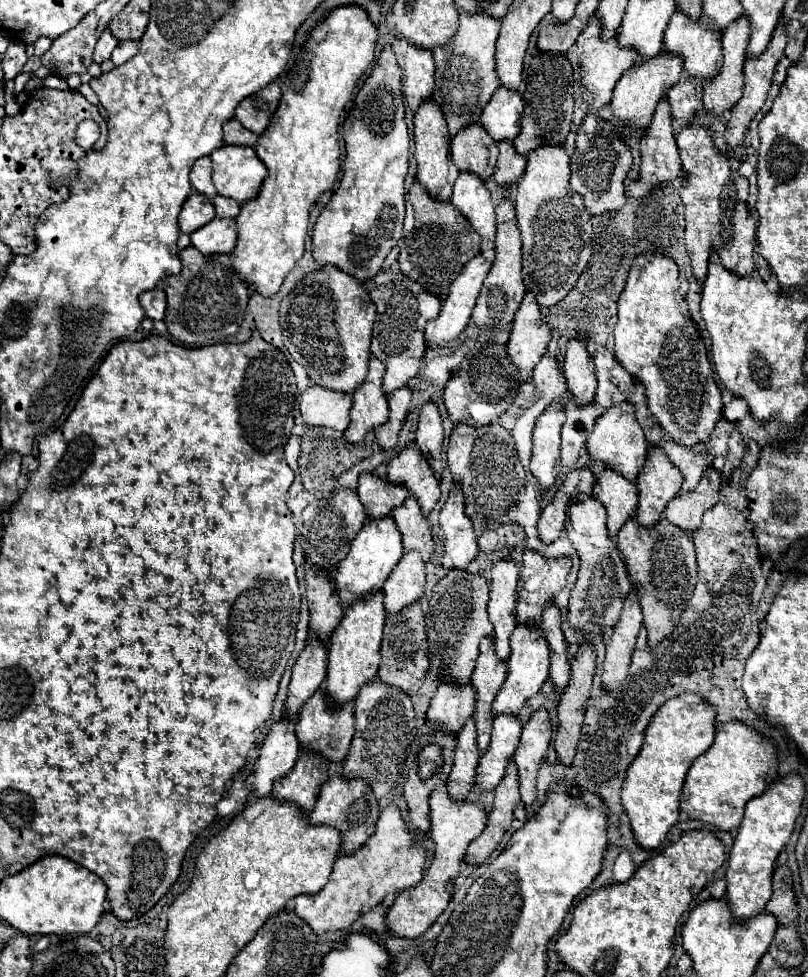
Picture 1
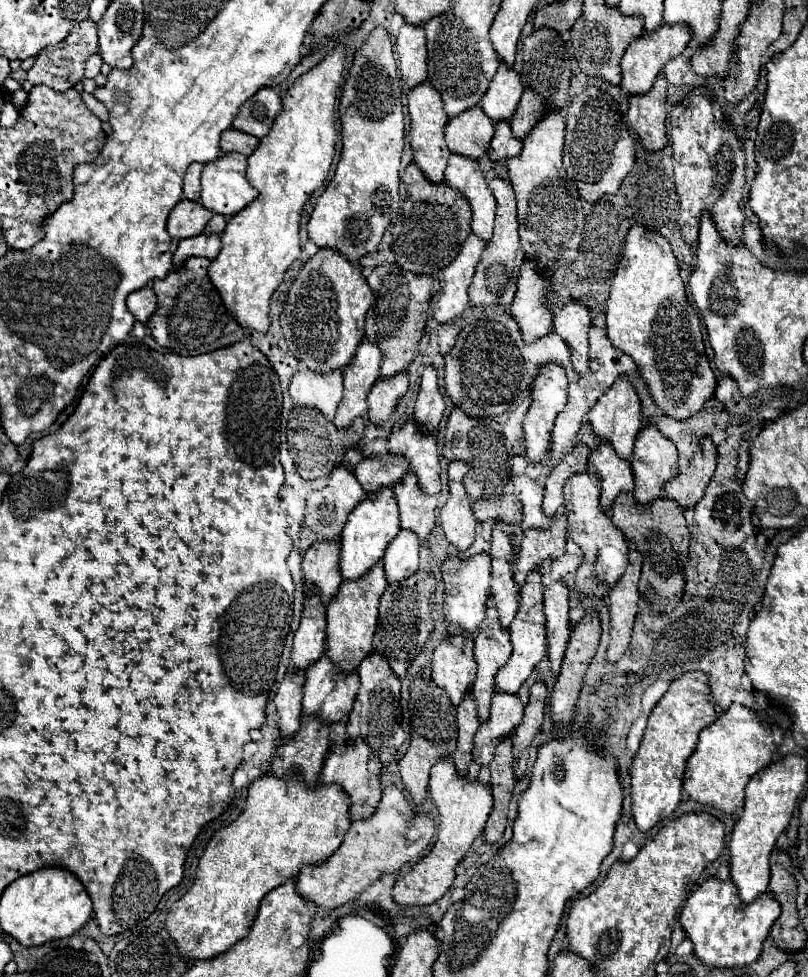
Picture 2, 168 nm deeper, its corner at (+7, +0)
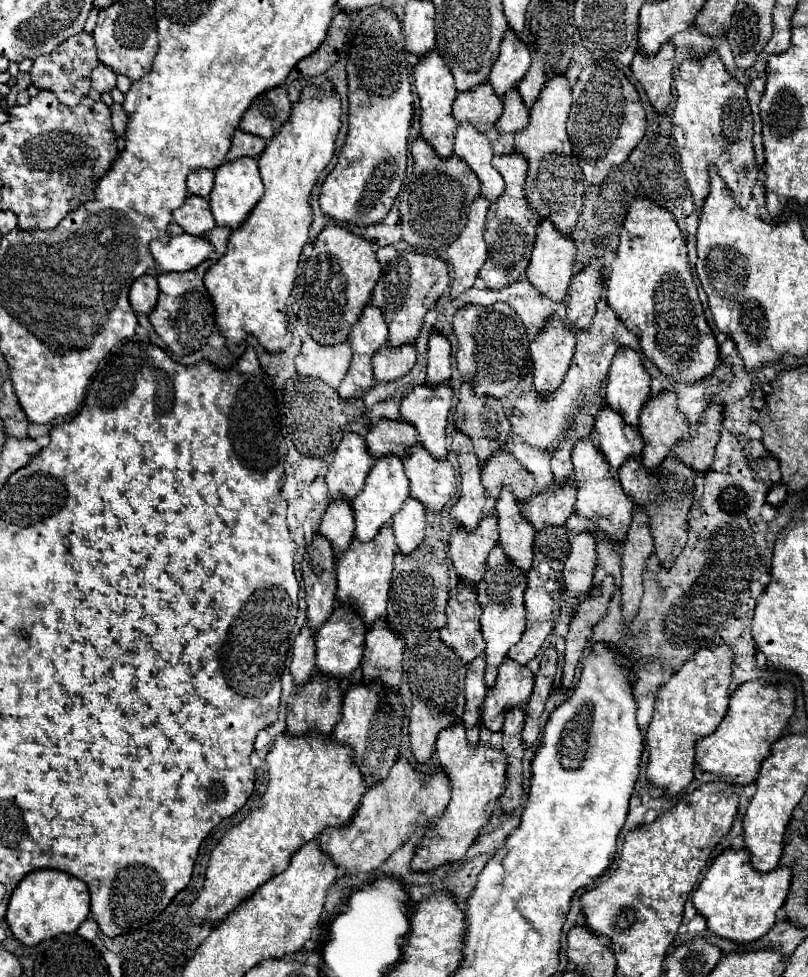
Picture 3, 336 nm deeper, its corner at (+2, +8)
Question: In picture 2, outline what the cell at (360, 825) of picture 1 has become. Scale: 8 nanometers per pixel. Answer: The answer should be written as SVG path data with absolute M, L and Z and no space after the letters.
M347 740L343 744L331 744L327 756L325 756L325 764L323 764L323 772L319 776L321 782L325 784L341 784L345 788L345 792L351 796L351 816L353 820L361 820L361 818L369 818L379 800L381 800L381 760L379 756L373 754L373 750L369 748L369 744L363 740L355 740L355 744L347 744Z

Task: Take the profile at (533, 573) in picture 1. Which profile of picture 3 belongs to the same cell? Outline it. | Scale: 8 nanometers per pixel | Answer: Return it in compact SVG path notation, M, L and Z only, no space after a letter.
M566 482L564 488L536 494L532 500L520 504L520 514L534 526L534 530L544 530L548 526L564 526L574 512L574 502L576 488Z

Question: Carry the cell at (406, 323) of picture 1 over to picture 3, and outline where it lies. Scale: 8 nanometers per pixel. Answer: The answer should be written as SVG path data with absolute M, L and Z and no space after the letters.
M394 246L378 248L376 256L380 262L382 274L372 292L370 306L380 308L384 314L384 320L388 324L388 344L392 348L400 348L404 344L412 344L418 338L424 326L426 312L449 288L448 265L440 258L418 254L418 252L400 252Z

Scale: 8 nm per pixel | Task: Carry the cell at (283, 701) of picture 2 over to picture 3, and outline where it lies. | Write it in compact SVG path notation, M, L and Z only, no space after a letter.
M302 628L294 640L292 664L290 664L290 674L298 688L302 688L312 678L312 672L316 668L314 654L316 654L314 652L314 632L310 628Z

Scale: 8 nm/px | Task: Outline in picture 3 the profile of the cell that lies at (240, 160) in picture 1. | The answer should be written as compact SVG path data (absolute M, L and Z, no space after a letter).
M244 156L244 158L238 158L238 160L232 160L232 162L224 162L220 164L216 170L214 170L214 188L210 192L210 210L212 210L212 216L216 220L218 226L228 226L228 228L238 228L244 218L250 214L250 208L256 206L256 202L262 198L264 194L264 186L262 186L262 180L260 180L260 174L258 174L258 164L254 158L250 156Z

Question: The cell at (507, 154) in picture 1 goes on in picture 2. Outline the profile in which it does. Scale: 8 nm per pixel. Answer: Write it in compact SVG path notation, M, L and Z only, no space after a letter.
M509 122L495 124L495 136L489 146L489 158L493 162L499 162L499 160L507 160L511 156L519 156L521 146L523 146L523 140L513 136Z

